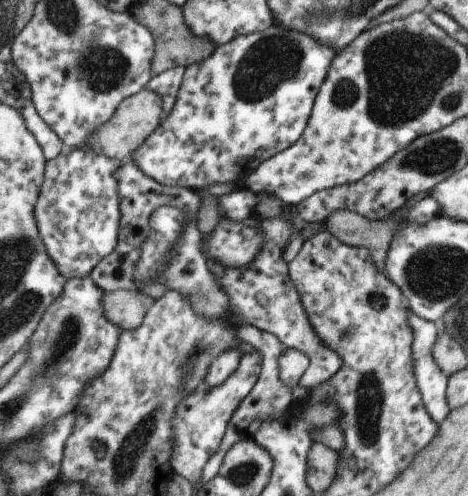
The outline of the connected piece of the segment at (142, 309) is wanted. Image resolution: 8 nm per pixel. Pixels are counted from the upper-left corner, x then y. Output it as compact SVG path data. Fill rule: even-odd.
M141 290L109 291L103 296L103 308L108 320L123 331L139 328L154 302Z

